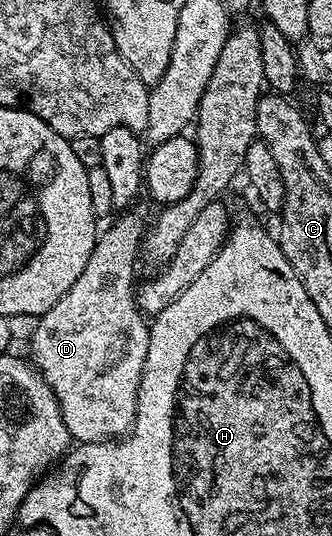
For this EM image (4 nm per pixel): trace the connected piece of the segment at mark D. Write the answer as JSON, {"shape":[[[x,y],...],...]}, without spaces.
{"shape":[[[124,211],[119,214],[120,217],[116,222],[113,223],[112,226],[109,227],[108,230],[101,232],[96,239],[96,246],[94,247],[94,251],[90,255],[90,259],[86,263],[86,271],[82,271],[82,275],[78,275],[78,279],[74,283],[74,287],[70,287],[70,291],[66,291],[66,295],[62,295],[62,299],[58,299],[58,303],[54,303],[54,307],[50,307],[50,311],[46,311],[45,313],[41,313],[39,316],[40,322],[38,323],[38,331],[34,331],[34,335],[32,336],[30,342],[30,348],[32,348],[32,354],[30,354],[30,360],[33,365],[35,365],[37,371],[39,371],[43,377],[44,381],[47,383],[50,388],[52,388],[52,394],[56,397],[56,402],[58,403],[58,407],[60,408],[60,414],[62,415],[62,419],[66,423],[66,427],[68,428],[68,436],[71,438],[73,442],[76,443],[87,443],[89,441],[107,441],[109,439],[119,439],[131,430],[132,424],[134,423],[134,419],[136,418],[136,404],[138,403],[138,387],[140,386],[140,380],[142,379],[142,367],[146,363],[146,351],[150,347],[150,339],[148,338],[148,330],[150,328],[149,322],[146,320],[145,314],[142,312],[139,305],[136,303],[136,289],[134,286],[137,284],[138,276],[136,277],[136,261],[138,265],[138,258],[142,253],[142,242],[144,240],[144,234],[146,232],[146,221],[143,221],[142,218],[139,217],[138,214],[132,213],[133,211]]]}

